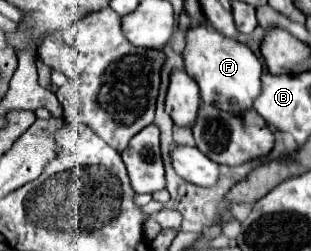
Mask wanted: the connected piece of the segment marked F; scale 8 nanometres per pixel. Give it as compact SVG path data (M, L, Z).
M208 21L192 23L186 31L186 47L182 51L186 73L198 83L200 97L208 105L216 105L228 113L240 115L252 109L254 97L260 95L260 75L262 63L248 49L248 45L216 33Z

